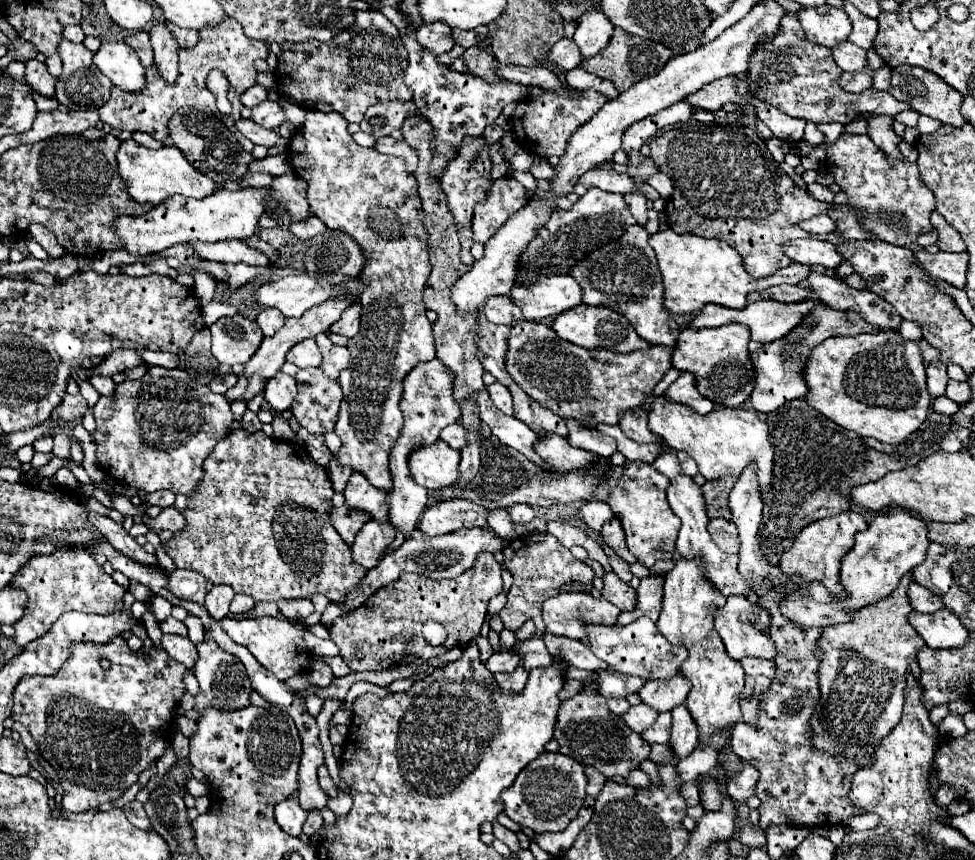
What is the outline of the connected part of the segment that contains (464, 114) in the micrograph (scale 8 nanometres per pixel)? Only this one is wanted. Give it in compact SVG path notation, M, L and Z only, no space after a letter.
M400 10L400 16L404 18L406 34L402 36L402 44L408 50L408 68L404 72L404 82L406 86L414 92L414 104L418 112L432 124L434 128L434 160L430 164L430 174L434 178L440 178L448 160L456 156L454 150L462 144L462 136L480 136L488 124L492 124L502 108L514 100L522 100L526 96L526 86L522 84L510 84L510 82L500 82L500 84L488 84L480 78L474 78L470 74L460 74L460 72L450 72L444 64L438 62L438 56L432 52L426 52L416 40L416 28L414 22L406 18L406 14Z

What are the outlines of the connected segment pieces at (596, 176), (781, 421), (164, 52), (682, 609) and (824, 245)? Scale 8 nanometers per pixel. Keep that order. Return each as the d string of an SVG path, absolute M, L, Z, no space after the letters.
M598 166L590 172L586 172L584 176L578 178L578 182L574 184L574 192L578 196L586 194L586 190L590 186L598 186L600 190L606 192L618 192L618 194L632 194L632 192L640 192L644 194L648 200L656 200L660 198L660 194L650 186L650 184L636 184L628 174L620 174L614 168L606 168L606 166Z
M792 400L784 404L782 408L766 414L766 424L770 428L770 444L774 448L774 480L770 486L770 492L764 496L764 520L760 524L760 546L770 564L778 564L780 556L792 546L792 540L800 534L802 528L808 524L826 518L826 516L836 516L842 512L842 506L846 506L844 496L850 492L852 486L866 484L880 480L884 474L892 470L902 470L906 466L914 466L920 460L928 458L930 454L940 450L942 436L952 428L952 418L940 412L930 412L926 422L918 428L918 432L910 434L906 442L902 442L894 454L882 454L872 450L862 442L862 438L850 430L840 428L820 412L816 412L806 400Z
M166 20L156 22L148 34L154 46L154 66L164 80L174 82L178 76L178 42L174 34L168 30Z
M674 558L674 568L664 578L664 606L656 622L658 630L672 644L684 644L688 648L688 660L682 664L680 672L692 682L692 690L684 704L690 708L690 714L698 724L700 740L706 740L712 732L734 726L742 720L740 692L744 688L740 662L728 658L718 632L714 632L714 612L726 598L714 588L714 584L706 582L704 570L706 568L698 558Z
M802 238L802 240L790 240L784 246L784 254L798 264L820 264L824 268L838 268L840 262L844 260L836 246L830 242L822 242L822 240L814 240L814 238Z

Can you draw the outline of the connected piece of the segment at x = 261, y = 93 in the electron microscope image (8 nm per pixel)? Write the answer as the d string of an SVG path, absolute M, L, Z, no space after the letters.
M260 84L252 86L250 90L246 90L246 92L242 94L242 104L248 106L248 108L254 108L254 106L258 106L258 104L264 102L264 100L268 100L268 88L264 88L264 86L260 86Z

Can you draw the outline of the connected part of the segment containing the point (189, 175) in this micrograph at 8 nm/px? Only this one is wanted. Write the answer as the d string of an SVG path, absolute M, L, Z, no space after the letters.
M130 138L130 140L122 142L122 146L116 154L116 160L118 160L120 176L128 184L130 196L142 204L150 202L152 206L158 206L158 204L162 204L162 200L170 198L174 194L204 198L204 196L214 194L214 190L218 190L218 184L214 180L210 180L206 174L202 174L200 170L196 170L186 160L186 156L182 156L182 152L178 152L178 148L174 148L174 146L160 148L160 150L148 150Z

